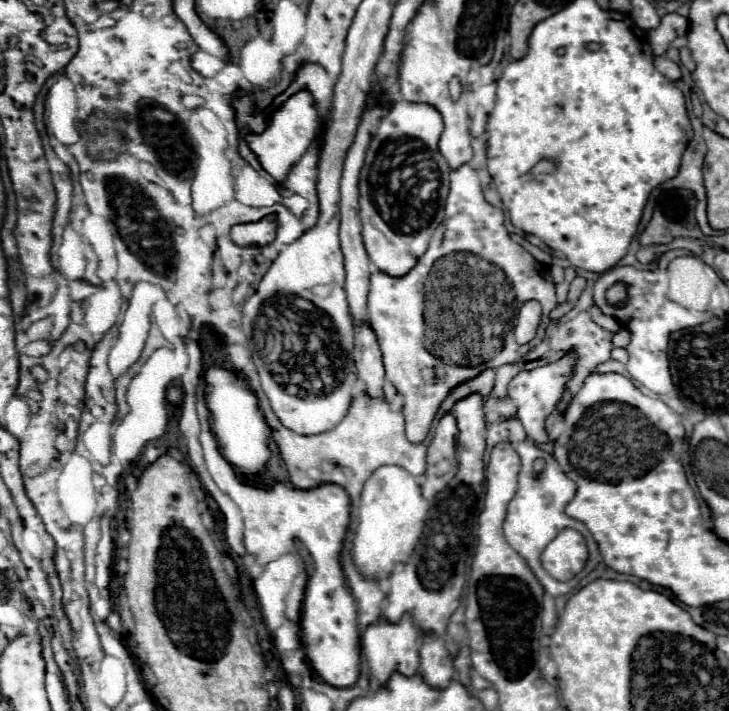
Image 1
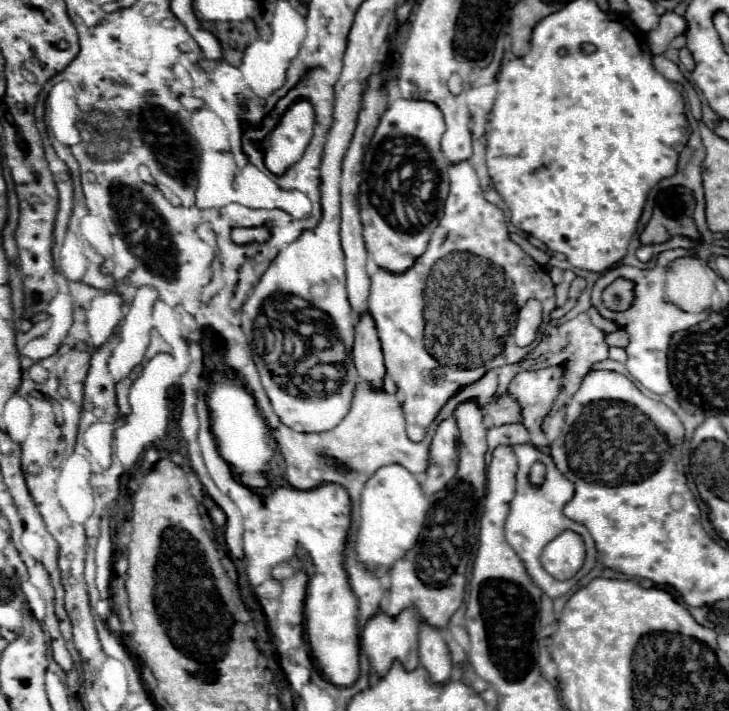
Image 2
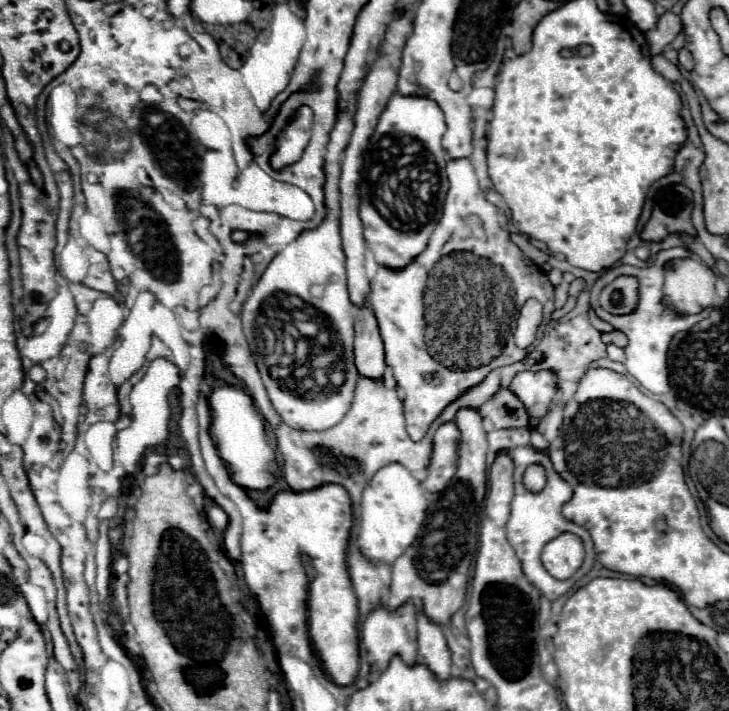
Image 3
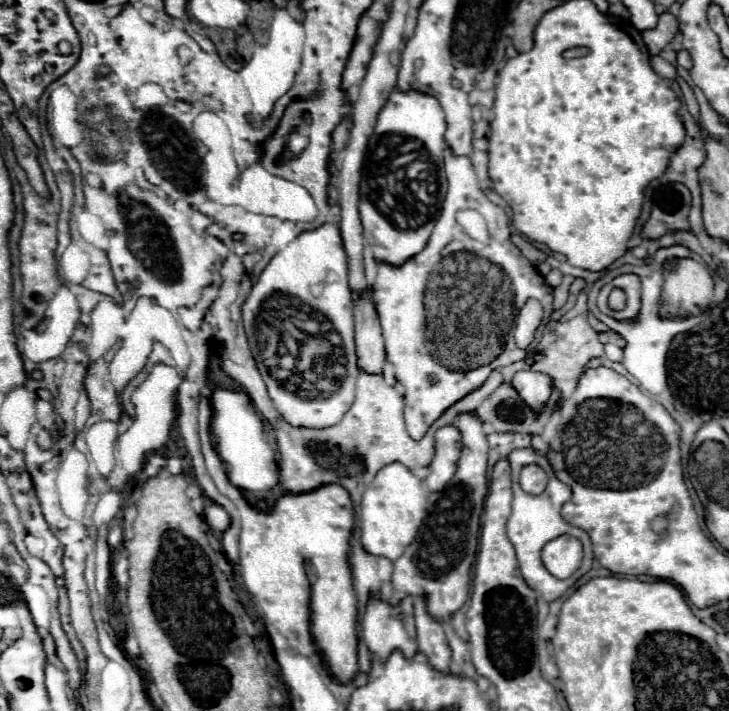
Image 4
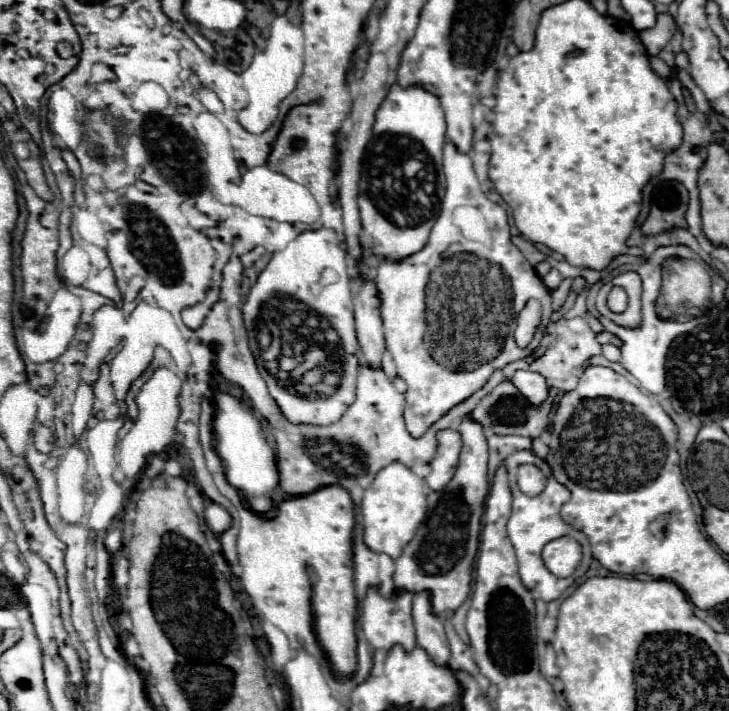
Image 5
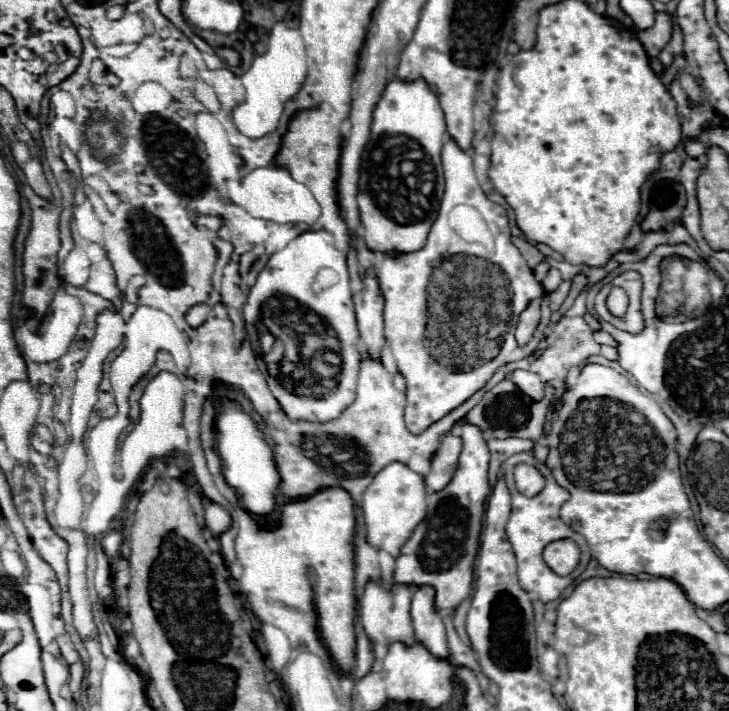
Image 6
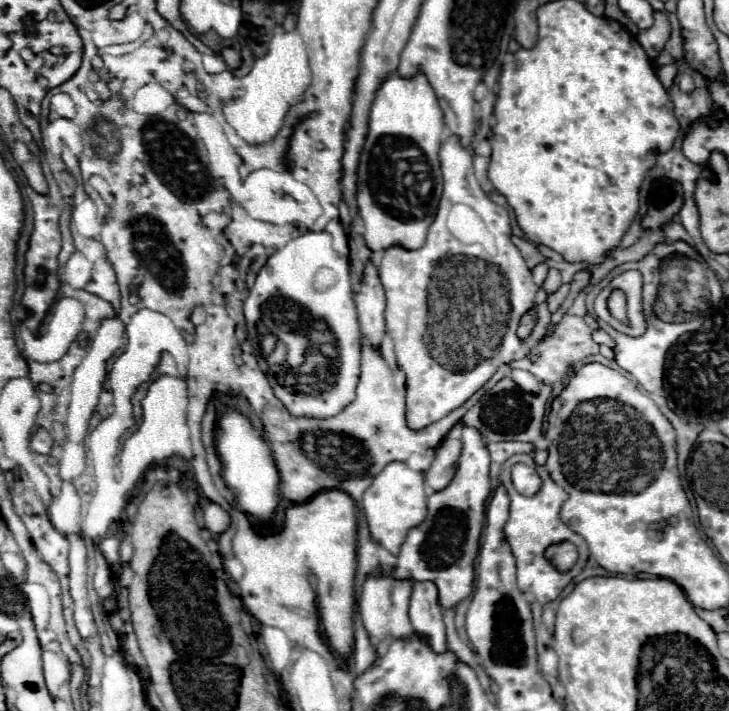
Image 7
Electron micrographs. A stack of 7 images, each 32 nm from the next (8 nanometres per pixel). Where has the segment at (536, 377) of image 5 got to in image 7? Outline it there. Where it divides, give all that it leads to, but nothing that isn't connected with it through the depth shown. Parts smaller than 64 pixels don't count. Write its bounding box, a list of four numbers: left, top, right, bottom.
[510,370,542,394]

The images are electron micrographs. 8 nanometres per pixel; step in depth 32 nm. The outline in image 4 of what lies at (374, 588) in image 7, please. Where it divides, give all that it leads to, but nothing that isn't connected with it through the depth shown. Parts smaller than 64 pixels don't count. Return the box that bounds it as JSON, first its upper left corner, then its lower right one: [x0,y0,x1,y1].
[362,598,418,662]

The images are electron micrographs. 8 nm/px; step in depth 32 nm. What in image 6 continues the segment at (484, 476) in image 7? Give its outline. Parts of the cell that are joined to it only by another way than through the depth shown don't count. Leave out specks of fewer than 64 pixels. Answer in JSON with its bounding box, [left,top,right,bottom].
[394,422,490,612]

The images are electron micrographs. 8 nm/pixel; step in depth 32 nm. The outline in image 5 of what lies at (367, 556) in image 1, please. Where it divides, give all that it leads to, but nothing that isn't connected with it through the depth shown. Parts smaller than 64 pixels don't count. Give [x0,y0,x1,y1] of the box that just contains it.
[362,462,426,560]

